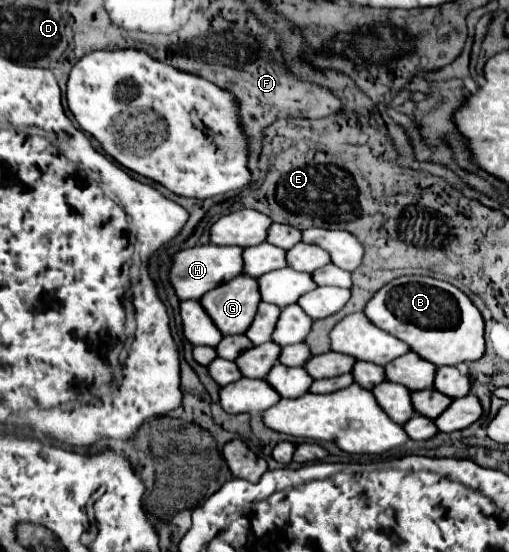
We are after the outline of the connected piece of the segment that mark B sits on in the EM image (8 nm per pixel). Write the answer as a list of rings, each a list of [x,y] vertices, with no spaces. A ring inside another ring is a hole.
[[[420,275],[392,279],[366,303],[364,315],[436,367],[460,365],[484,355],[484,319],[480,311],[458,287],[446,281]]]

